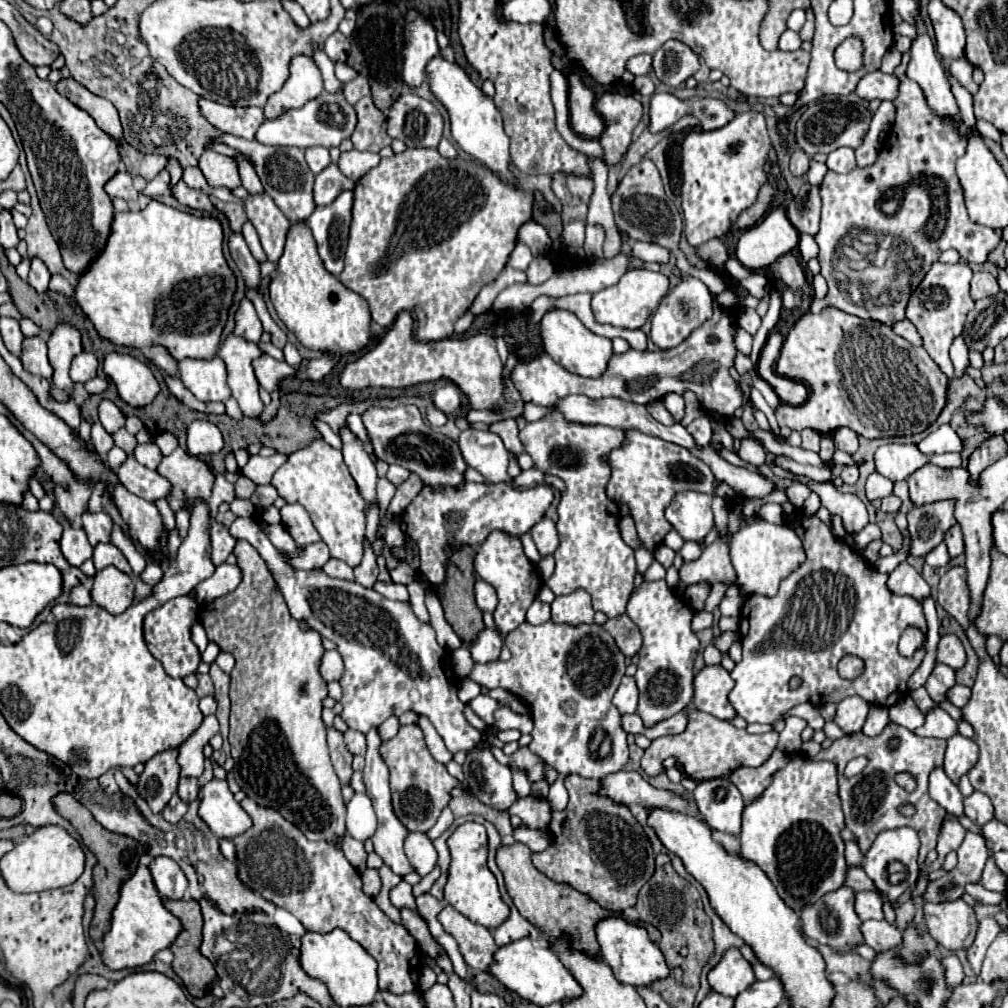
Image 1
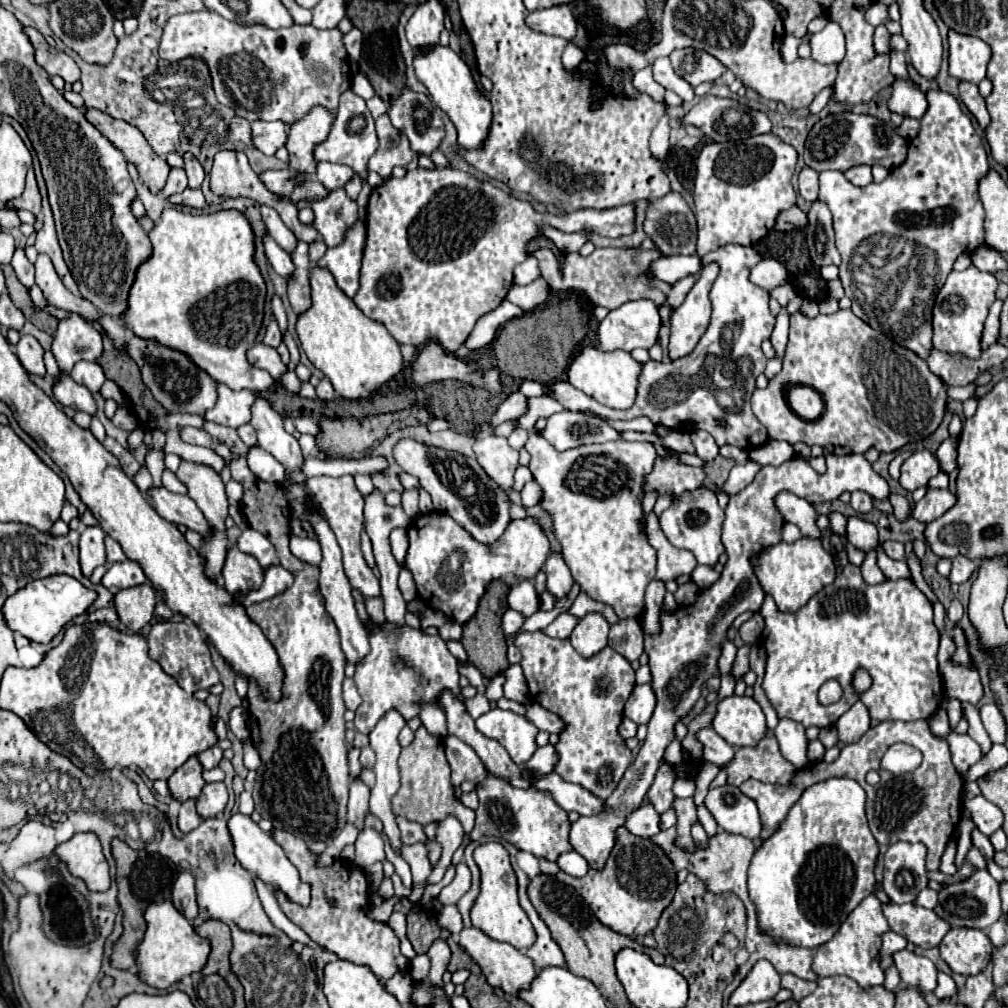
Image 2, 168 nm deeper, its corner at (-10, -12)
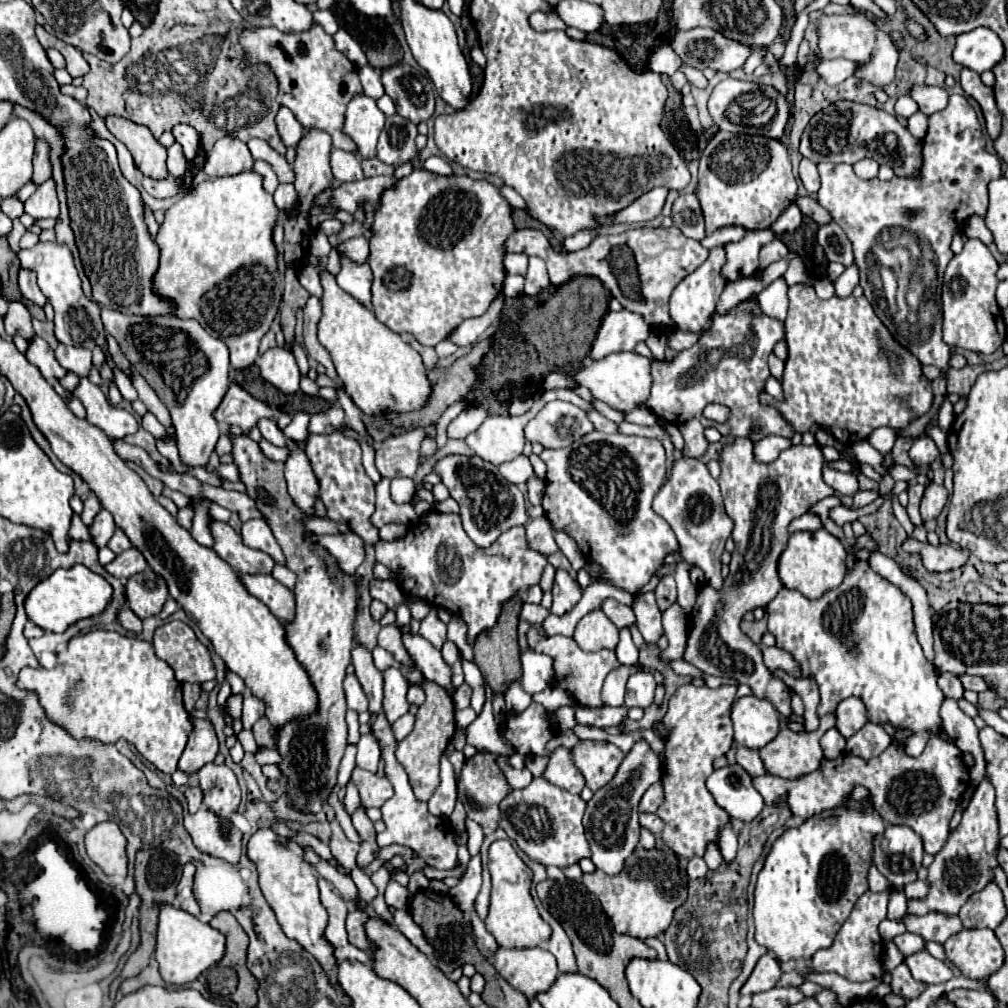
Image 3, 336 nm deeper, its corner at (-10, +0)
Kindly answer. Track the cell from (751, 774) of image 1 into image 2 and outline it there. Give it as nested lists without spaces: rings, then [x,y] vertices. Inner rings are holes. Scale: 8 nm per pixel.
[[[927,720],[881,722],[879,726],[869,728],[859,742],[845,746],[835,762],[807,764],[803,770],[799,770],[797,780],[793,780],[789,788],[781,788],[779,784],[765,784],[753,778],[745,780],[739,788],[743,794],[747,794],[757,802],[765,834],[773,834],[779,828],[779,824],[787,818],[793,804],[801,798],[801,794],[809,786],[829,778],[851,778],[863,786],[863,790],[867,792],[867,820],[869,820],[869,826],[873,828],[873,836],[877,836],[877,842],[881,846],[891,846],[899,840],[921,842],[927,848],[927,870],[939,868],[941,854],[947,842],[951,840],[951,836],[955,834],[957,824],[961,820],[961,800],[963,800],[965,782],[951,762],[947,740],[941,736],[935,736]],[[895,742],[911,744],[917,750],[921,750],[923,764],[909,774],[891,774],[883,770],[881,758],[887,752],[887,748],[893,746]],[[869,770],[877,770],[881,776],[881,780],[875,786],[865,782],[865,774]]]

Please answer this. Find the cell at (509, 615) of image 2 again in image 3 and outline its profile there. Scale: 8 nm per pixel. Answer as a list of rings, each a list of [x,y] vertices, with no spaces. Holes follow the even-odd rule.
[[[523,604],[519,612],[519,622],[529,622],[529,624],[541,624],[549,616],[549,610],[545,610],[541,604]]]

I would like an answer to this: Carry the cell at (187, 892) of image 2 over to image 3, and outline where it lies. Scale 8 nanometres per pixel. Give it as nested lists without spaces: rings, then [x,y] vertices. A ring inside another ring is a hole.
[[[185,864],[173,904],[177,908],[193,914],[193,916],[199,916],[199,904],[197,904],[197,900],[193,896],[193,876],[195,876],[195,866],[193,864]]]

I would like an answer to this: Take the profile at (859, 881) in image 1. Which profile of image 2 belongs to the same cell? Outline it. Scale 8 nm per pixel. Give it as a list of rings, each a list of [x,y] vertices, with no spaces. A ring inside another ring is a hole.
[[[883,904],[883,914],[893,932],[921,948],[939,946],[943,936],[951,930],[947,920],[941,920],[933,910],[917,904]]]

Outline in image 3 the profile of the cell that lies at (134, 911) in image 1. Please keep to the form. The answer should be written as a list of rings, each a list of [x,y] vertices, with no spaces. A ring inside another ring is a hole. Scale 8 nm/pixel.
[[[159,904],[155,960],[159,964],[159,974],[167,984],[187,984],[195,980],[201,972],[215,966],[223,954],[225,936],[219,930],[213,930],[209,924],[203,924],[199,918],[173,904]]]

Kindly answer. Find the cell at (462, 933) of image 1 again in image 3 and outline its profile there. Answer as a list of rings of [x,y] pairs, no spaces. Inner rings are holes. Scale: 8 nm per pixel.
[[[503,948],[489,956],[491,966],[527,998],[545,992],[557,978],[557,960],[545,948]]]

